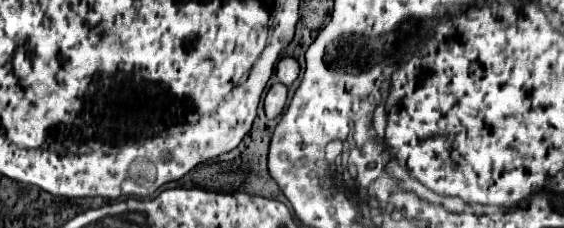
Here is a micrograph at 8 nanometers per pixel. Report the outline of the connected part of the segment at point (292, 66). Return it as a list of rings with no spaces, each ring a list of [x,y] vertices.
[[[282,57],[280,59],[280,63],[276,67],[276,77],[280,83],[292,85],[298,79],[298,73],[300,73],[300,65],[294,57]]]

